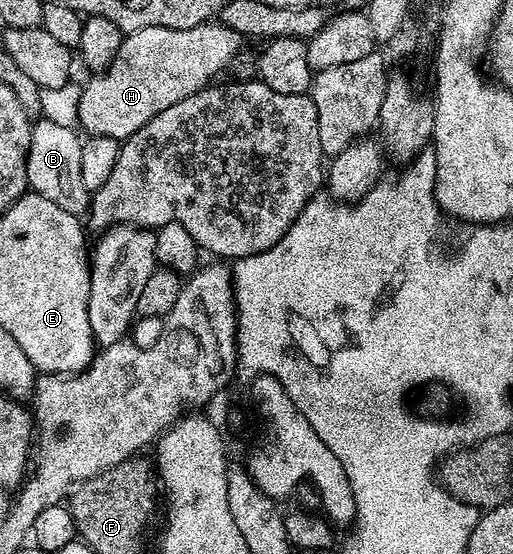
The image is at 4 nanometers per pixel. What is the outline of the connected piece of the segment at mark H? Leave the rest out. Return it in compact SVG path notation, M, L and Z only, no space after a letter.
M219 22L199 24L190 30L146 26L146 30L127 33L122 46L118 46L118 54L114 54L114 62L110 62L105 72L95 73L88 85L83 85L77 112L79 127L84 127L88 136L109 136L121 142L127 140L130 134L142 130L154 114L162 114L162 110L174 106L174 102L182 102L182 98L190 98L190 94L209 87L210 82L217 79L215 76L239 54L240 44L240 35Z

